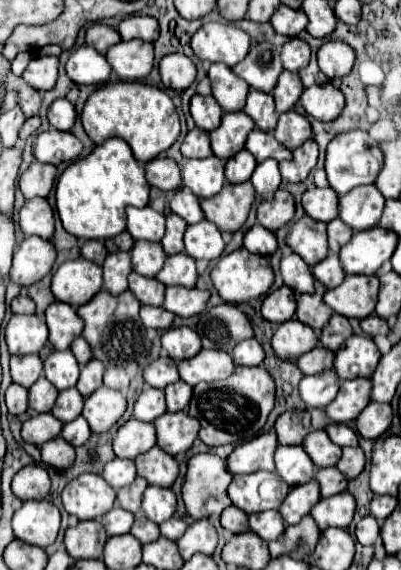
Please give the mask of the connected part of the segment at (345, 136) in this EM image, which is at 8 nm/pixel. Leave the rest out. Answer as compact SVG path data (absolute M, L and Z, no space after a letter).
M348 131L340 133L328 143L328 153L326 153L326 173L330 187L338 193L344 195L350 189L366 183L374 183L376 175L382 169L382 151L378 147L378 141L374 141L366 131Z

